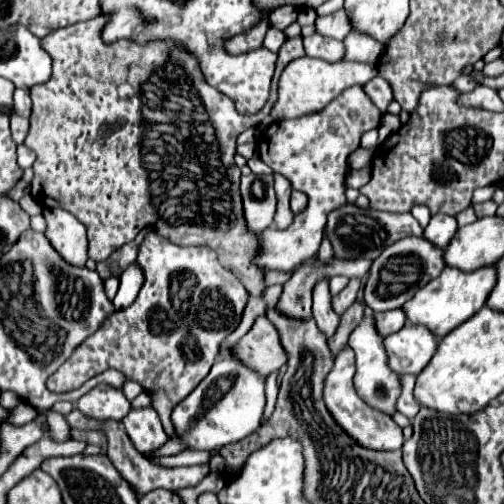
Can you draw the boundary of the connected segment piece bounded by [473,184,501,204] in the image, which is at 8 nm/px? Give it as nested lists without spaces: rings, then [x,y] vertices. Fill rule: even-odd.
[[[493,184],[493,186],[487,186],[487,188],[477,188],[475,194],[473,194],[473,204],[475,202],[483,202],[483,200],[491,200],[493,198],[493,192],[501,188],[501,184]]]

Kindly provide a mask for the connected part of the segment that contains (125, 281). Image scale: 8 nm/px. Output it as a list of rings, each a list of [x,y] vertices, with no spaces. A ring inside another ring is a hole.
[[[137,264],[129,266],[123,274],[121,274],[121,286],[119,286],[119,292],[113,300],[113,306],[117,310],[123,310],[123,308],[129,308],[133,304],[133,300],[137,298],[137,292],[143,284],[143,274],[141,274],[141,268]]]

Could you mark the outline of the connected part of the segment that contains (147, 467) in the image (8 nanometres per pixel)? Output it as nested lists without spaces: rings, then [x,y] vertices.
[[[71,410],[69,414],[65,414],[65,422],[71,428],[79,428],[79,430],[103,430],[107,434],[109,446],[107,446],[107,456],[111,458],[113,466],[119,470],[119,474],[133,486],[135,494],[141,498],[145,496],[149,490],[157,490],[157,488],[165,488],[165,490],[177,490],[177,488],[185,488],[185,486],[195,486],[199,484],[207,474],[209,474],[209,466],[201,464],[201,466],[189,466],[189,468],[165,468],[159,466],[155,462],[149,462],[147,458],[143,458],[133,444],[129,442],[129,436],[125,434],[123,426],[115,420],[111,422],[97,422],[97,420],[89,420],[87,416],[83,416],[79,410]]]

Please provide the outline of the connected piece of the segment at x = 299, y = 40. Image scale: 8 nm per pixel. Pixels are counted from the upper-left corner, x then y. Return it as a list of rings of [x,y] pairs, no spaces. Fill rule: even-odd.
[[[303,36],[289,38],[289,40],[281,46],[281,50],[279,50],[279,60],[277,60],[277,70],[275,70],[273,82],[277,82],[277,78],[281,76],[283,68],[285,68],[291,60],[301,58],[301,56],[305,56],[305,50],[303,50]]]

